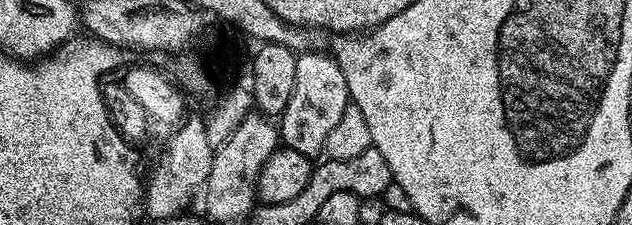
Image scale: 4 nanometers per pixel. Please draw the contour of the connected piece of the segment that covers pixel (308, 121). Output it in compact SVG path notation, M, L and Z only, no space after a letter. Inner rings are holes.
M321 51L298 54L295 89L291 89L291 97L279 116L280 142L295 149L295 153L310 157L317 157L317 154L320 156L327 145L327 136L331 134L331 129L335 129L335 125L343 117L343 109L350 106L351 89L347 85L347 77L343 77L343 69L339 69L332 54Z

